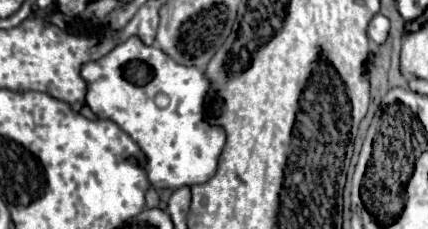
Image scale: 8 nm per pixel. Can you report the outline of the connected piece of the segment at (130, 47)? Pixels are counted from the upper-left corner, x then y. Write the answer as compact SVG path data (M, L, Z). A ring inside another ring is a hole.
M129 37L105 57L85 63L81 77L87 83L89 109L101 119L115 121L139 145L141 157L129 157L129 161L143 165L155 189L205 183L215 175L225 133L219 125L207 125L203 117L203 101L211 81L201 69L179 65L161 49L145 45L139 37ZM157 95L165 95L169 101L157 105Z

